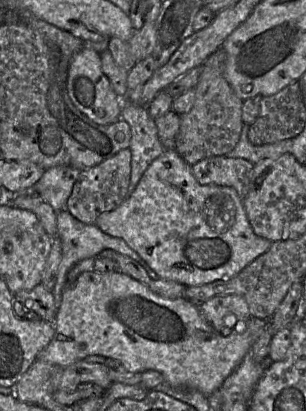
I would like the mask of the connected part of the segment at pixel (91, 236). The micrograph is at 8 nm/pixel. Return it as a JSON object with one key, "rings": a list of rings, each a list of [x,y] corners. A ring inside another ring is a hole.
{"rings":[[[63,209],[57,212],[57,235],[62,243],[62,259],[58,268],[57,281],[53,289],[53,295],[58,308],[61,301],[61,295],[68,284],[67,275],[69,270],[78,262],[88,259],[96,258],[100,252],[105,249],[112,249],[117,253],[126,255],[137,261],[147,272],[148,276],[155,280],[159,279],[158,275],[149,267],[149,265],[135,252],[129,245],[118,237],[110,236],[104,233],[96,224],[85,224],[76,219],[68,210]]]}

